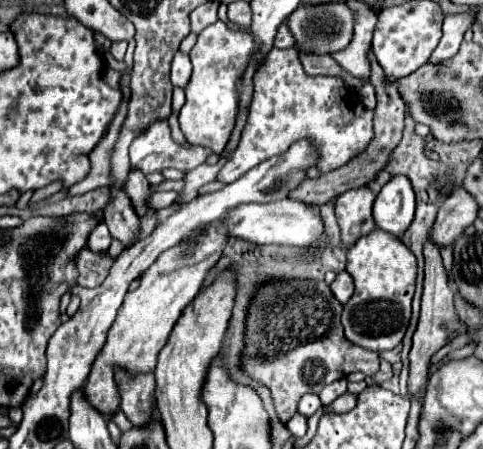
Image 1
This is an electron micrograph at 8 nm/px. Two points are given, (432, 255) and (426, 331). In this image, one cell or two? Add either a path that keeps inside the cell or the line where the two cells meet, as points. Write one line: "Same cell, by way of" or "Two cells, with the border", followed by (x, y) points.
Same cell, by way of (429, 293)

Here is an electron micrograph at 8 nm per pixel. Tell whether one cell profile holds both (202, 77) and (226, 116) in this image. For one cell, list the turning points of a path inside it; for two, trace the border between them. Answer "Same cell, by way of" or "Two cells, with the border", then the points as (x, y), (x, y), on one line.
Same cell, by way of (212, 97)

